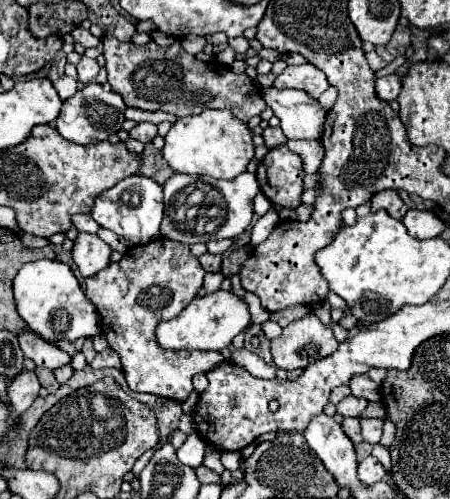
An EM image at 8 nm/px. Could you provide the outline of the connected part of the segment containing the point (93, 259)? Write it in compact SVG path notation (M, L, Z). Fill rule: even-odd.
M79 233L73 243L75 245L71 249L71 257L83 277L93 277L95 273L99 273L109 265L111 247L97 235Z

